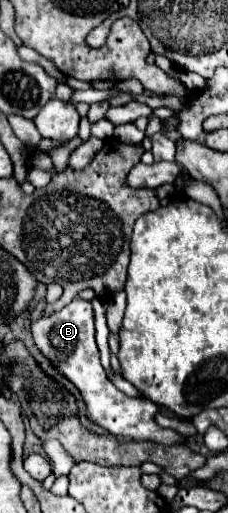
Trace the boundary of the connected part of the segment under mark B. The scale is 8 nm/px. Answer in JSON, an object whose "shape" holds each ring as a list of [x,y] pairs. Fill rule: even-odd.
{"shape":[[[73,299],[69,305],[65,305],[61,311],[55,311],[51,315],[41,317],[31,325],[35,345],[41,349],[41,353],[53,361],[59,371],[69,377],[77,389],[81,391],[85,403],[87,403],[87,415],[97,425],[105,427],[113,435],[127,435],[135,441],[157,441],[163,445],[171,445],[177,441],[183,441],[183,437],[173,429],[161,429],[153,417],[157,413],[157,405],[149,399],[135,399],[121,393],[105,375],[101,361],[99,361],[99,349],[95,343],[95,327],[93,327],[93,309],[89,301]]]}

